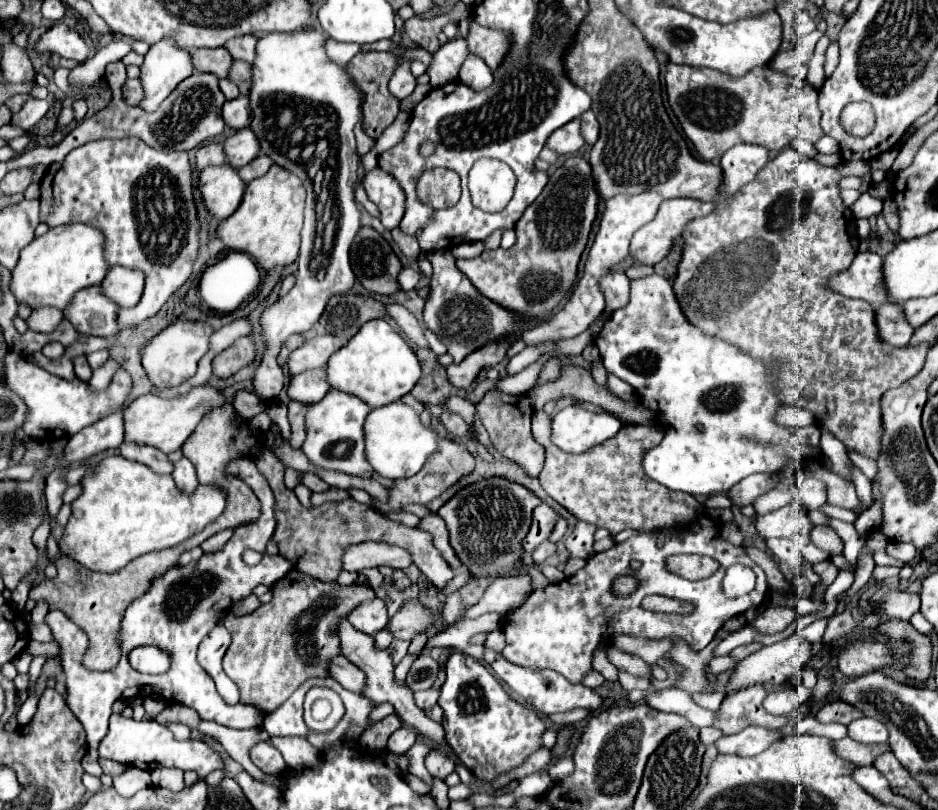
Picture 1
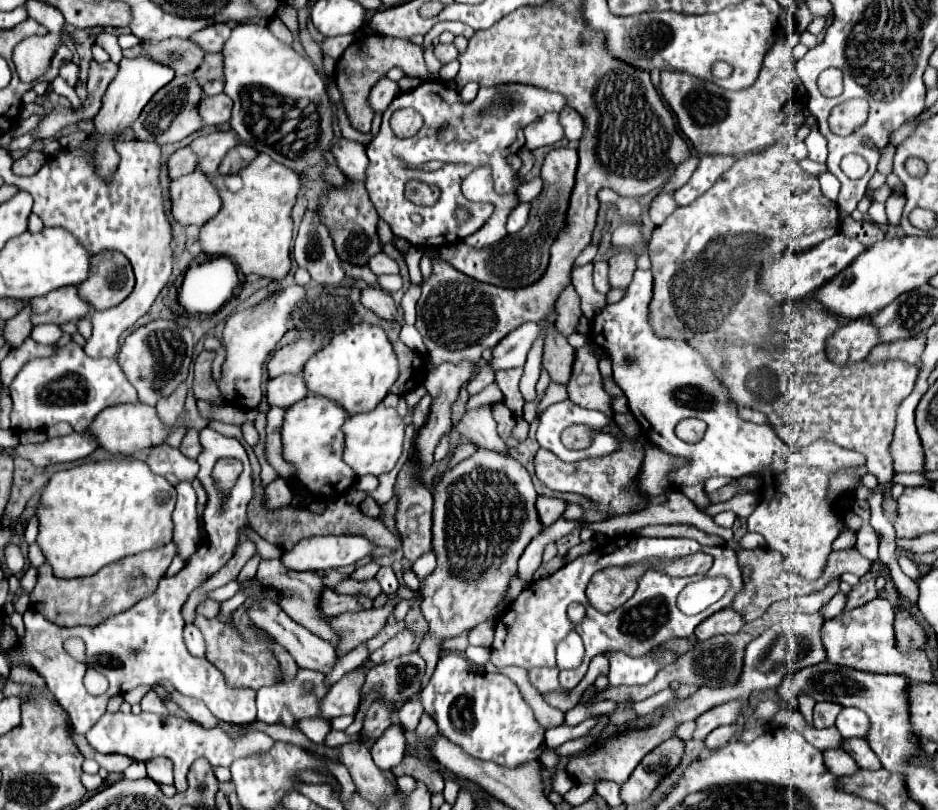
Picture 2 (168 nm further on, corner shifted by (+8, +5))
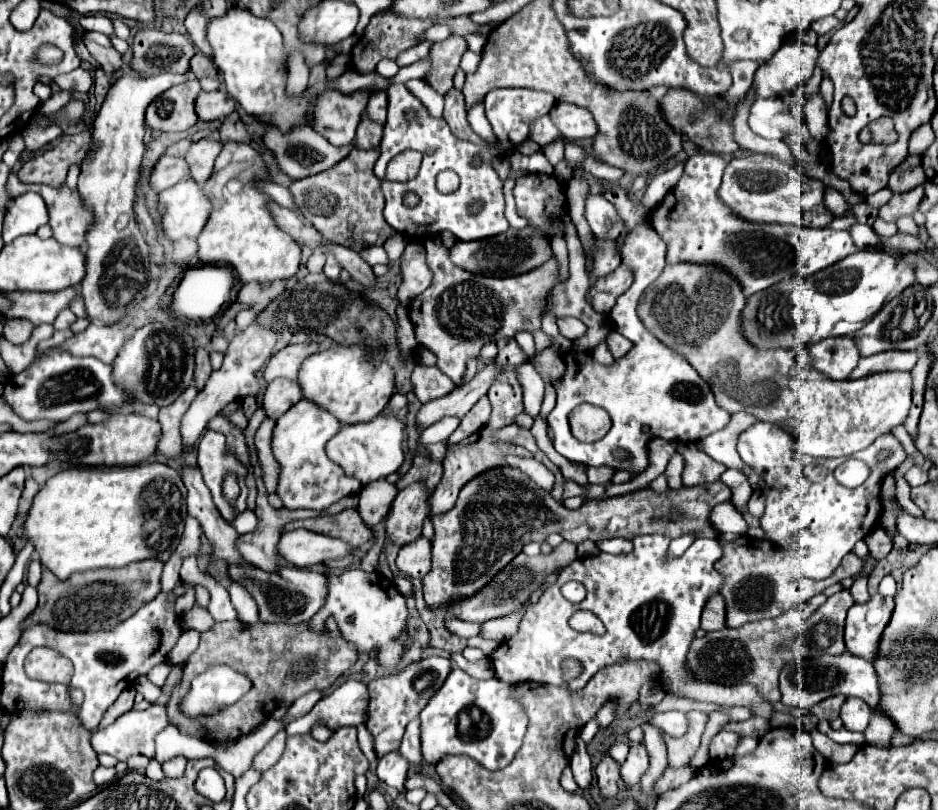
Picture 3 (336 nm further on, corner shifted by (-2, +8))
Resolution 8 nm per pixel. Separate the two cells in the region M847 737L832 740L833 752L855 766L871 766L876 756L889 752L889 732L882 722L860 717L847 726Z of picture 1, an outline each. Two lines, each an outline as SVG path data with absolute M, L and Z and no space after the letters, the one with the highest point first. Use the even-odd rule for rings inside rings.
M860 717L847 726L847 737L861 744L887 743L889 732L882 722L870 717Z
M849 737L832 740L831 747L833 752L840 758L855 764L855 766L871 766L876 756L889 752L887 743L884 744L861 744Z

